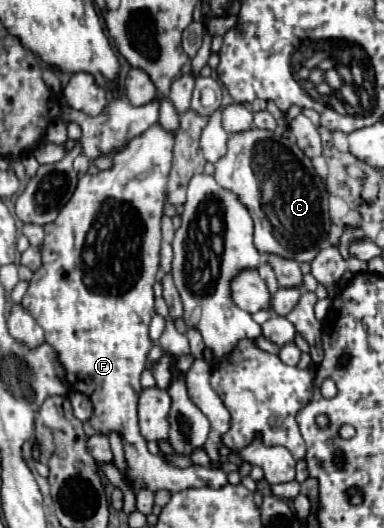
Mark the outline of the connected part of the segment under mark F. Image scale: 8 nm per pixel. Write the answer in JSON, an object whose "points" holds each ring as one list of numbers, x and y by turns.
{"points":[[155,124,143,136,133,138,125,146,125,150,113,156,111,170,99,172,95,176,85,174,79,180,73,198,61,208,57,220,45,226,45,242,41,246,43,264,39,270,35,270,33,278,29,280,29,288,21,300,21,304,35,316,39,326,45,330,45,342,57,350,59,360,67,372,69,386,73,390,93,388,93,392,89,392,89,398,93,402,93,418,89,420,91,426,101,434,109,434,111,430,119,432,133,488,149,488,151,492,179,492,199,486,221,488,227,484,227,476,223,470,205,468,199,464,179,468,171,464,165,456,151,454,137,424,137,400,143,390,139,384,139,376,147,368,147,352,153,346,149,338,149,322,155,314,153,284,159,272,163,192,171,168,171,150,173,134,165,132,159,124]]}

